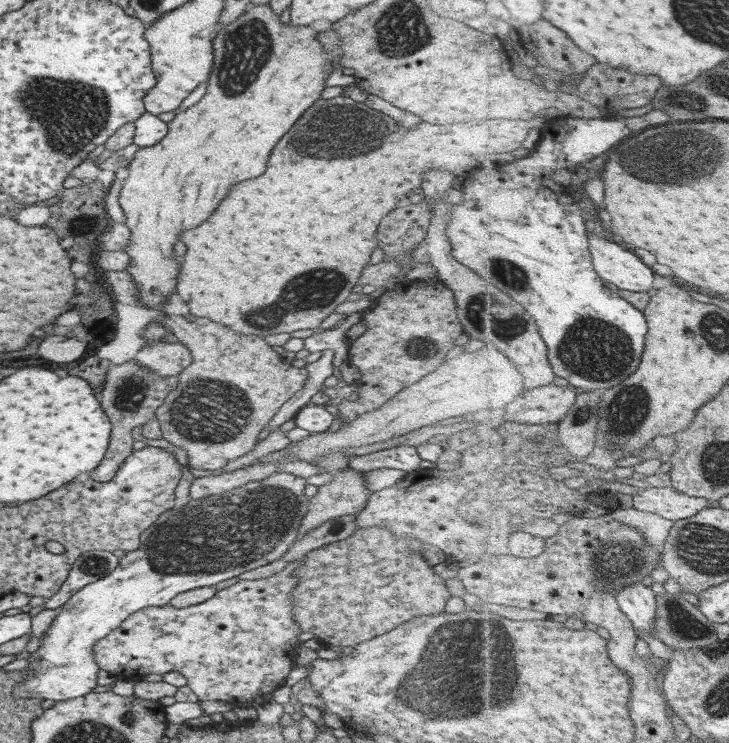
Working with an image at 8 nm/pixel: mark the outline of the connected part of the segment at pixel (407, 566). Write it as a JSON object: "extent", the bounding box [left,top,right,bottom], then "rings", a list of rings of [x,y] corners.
{"extent":[292,527,449,654],"rings":[[[359,527],[347,539],[333,542],[332,544],[325,544],[321,548],[311,550],[305,554],[303,563],[299,569],[295,569],[292,575],[298,578],[298,585],[292,590],[292,615],[293,622],[299,626],[301,632],[309,632],[313,634],[313,638],[317,639],[319,646],[323,648],[339,647],[337,654],[347,654],[347,650],[358,645],[361,642],[367,642],[371,638],[381,634],[387,634],[388,631],[395,630],[397,626],[402,626],[403,622],[410,622],[411,618],[422,617],[423,615],[439,614],[443,611],[444,603],[447,602],[449,593],[444,589],[443,581],[441,581],[439,574],[435,574],[435,570],[431,569],[431,562],[425,562],[419,550],[409,550],[408,542],[401,540],[399,537],[389,533],[387,529],[377,529],[376,527]]]}

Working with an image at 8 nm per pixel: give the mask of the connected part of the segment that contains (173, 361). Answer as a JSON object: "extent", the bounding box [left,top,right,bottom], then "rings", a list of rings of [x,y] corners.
{"extent":[135,342,192,377],"rings":[[[160,342],[145,345],[135,354],[135,362],[162,377],[176,375],[187,367],[192,356],[181,343]]]}

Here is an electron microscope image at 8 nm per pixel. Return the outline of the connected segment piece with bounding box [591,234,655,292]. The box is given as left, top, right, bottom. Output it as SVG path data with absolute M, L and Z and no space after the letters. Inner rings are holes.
M591 234L591 252L598 273L618 289L647 292L655 286L655 272L631 248L621 250Z

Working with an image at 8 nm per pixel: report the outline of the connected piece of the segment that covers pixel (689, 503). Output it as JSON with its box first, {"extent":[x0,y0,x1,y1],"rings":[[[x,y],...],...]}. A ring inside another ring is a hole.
{"extent":[632,486,709,522],"rings":[[[673,486],[638,490],[632,500],[633,508],[651,512],[675,522],[693,517],[705,508],[709,508],[709,500],[688,496]]]}

